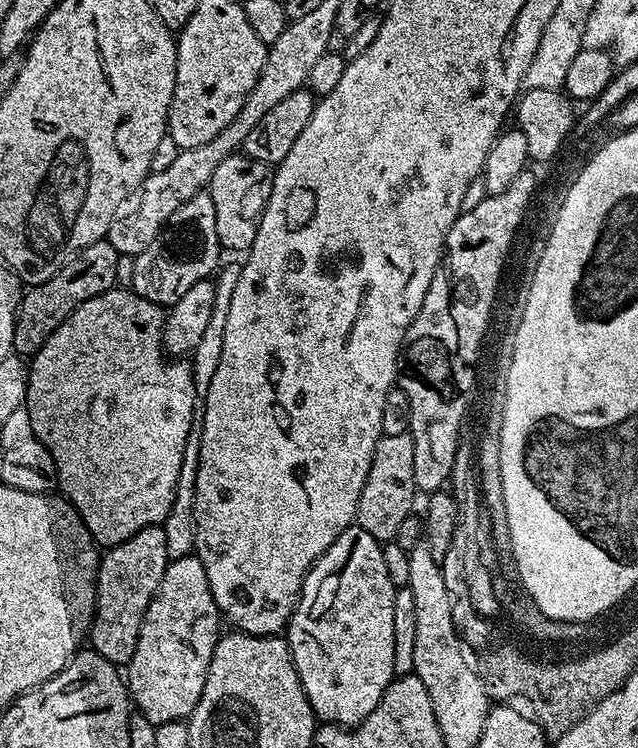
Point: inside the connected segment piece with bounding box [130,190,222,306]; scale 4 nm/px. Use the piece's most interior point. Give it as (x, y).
(187, 249)

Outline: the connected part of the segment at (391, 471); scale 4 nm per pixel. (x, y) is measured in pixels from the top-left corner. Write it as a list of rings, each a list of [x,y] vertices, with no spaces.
[[[408,432],[390,434],[389,436],[381,435],[380,440],[376,443],[376,449],[370,462],[370,470],[366,474],[366,482],[362,486],[362,494],[358,498],[355,523],[362,530],[366,530],[366,534],[370,534],[378,541],[395,541],[399,526],[408,515],[414,512],[412,503],[415,502],[416,496],[418,497],[418,489],[414,482],[415,449],[416,443],[412,441],[411,435]]]

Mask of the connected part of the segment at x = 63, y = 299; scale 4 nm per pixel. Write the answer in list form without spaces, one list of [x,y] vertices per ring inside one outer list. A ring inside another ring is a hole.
[[[105,238],[86,246],[46,282],[31,285],[21,295],[20,308],[16,312],[13,353],[21,358],[35,356],[38,350],[42,350],[46,338],[50,338],[50,334],[54,334],[54,330],[58,330],[58,326],[62,326],[62,322],[70,318],[72,311],[82,306],[82,302],[98,298],[98,294],[117,287],[119,257],[114,246],[110,246],[110,242]]]

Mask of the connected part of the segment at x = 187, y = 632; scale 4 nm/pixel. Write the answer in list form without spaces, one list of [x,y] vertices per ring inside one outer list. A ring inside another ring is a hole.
[[[195,556],[169,560],[162,582],[144,615],[138,650],[126,665],[126,687],[135,711],[154,725],[187,721],[202,698],[214,646],[220,641],[222,613],[210,594],[206,566]]]

